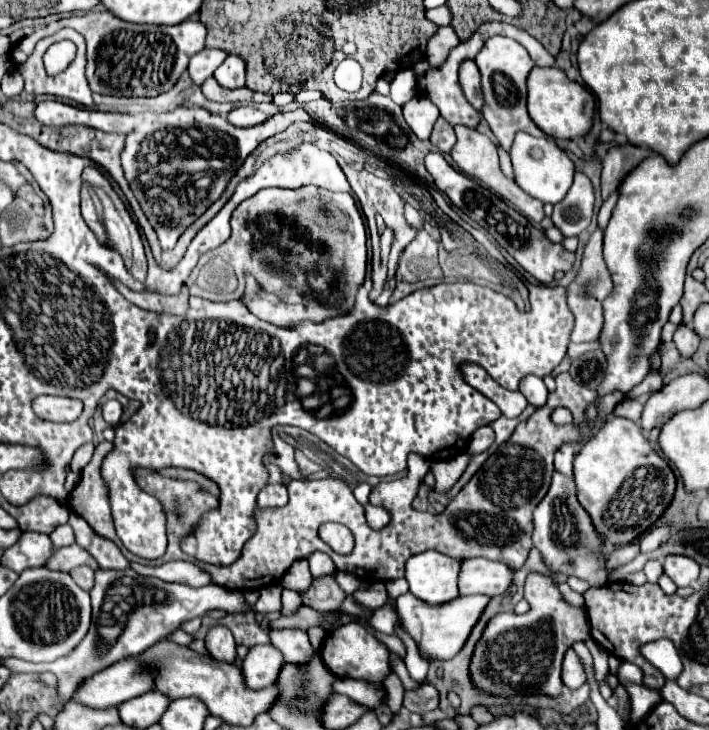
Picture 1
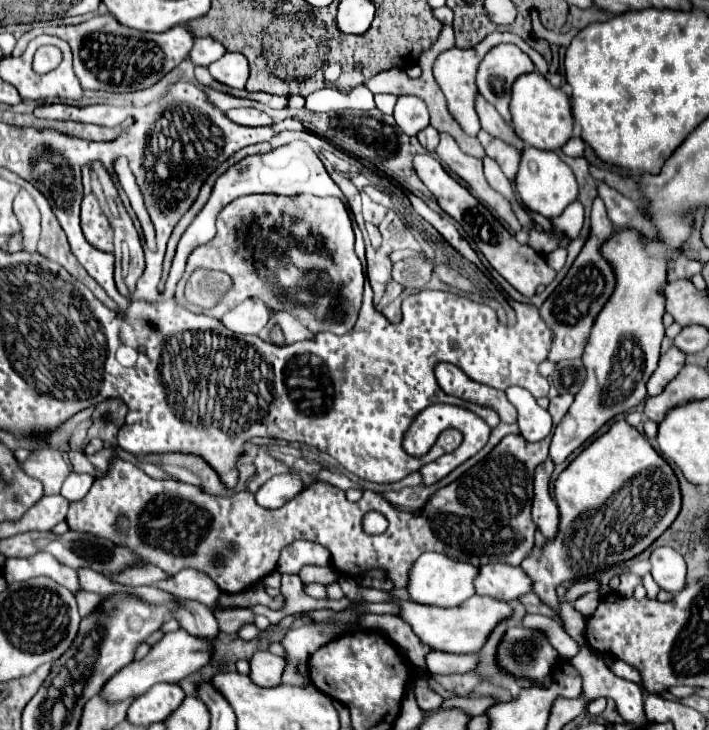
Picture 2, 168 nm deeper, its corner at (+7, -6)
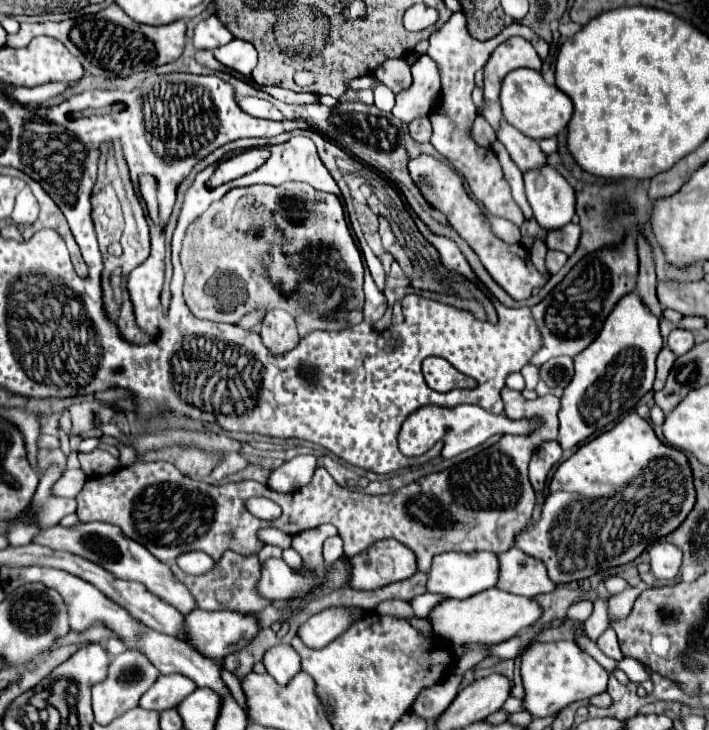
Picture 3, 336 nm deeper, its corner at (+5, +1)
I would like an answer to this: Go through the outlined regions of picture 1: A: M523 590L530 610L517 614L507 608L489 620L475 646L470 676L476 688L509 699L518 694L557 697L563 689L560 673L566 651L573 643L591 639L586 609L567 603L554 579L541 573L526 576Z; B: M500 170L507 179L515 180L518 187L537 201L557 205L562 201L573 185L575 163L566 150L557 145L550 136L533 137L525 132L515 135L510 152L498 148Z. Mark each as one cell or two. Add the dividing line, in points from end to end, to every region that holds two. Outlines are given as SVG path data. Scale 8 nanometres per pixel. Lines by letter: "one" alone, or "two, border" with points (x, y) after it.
A: one
B: two, border (509, 152), (508, 155), (515, 179)

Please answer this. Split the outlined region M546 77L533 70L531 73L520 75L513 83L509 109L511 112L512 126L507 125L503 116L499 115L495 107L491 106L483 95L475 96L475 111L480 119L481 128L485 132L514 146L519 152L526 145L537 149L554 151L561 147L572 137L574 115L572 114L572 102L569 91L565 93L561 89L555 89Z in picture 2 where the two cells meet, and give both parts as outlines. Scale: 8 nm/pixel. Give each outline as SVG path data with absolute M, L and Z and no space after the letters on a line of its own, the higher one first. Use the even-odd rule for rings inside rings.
M533 70L531 73L520 75L513 83L509 109L512 118L512 130L526 142L526 145L537 149L554 151L561 147L572 137L574 115L569 91L555 89L546 77Z
M479 93L475 96L475 111L480 119L481 128L485 132L514 146L519 152L526 147L526 142L523 142L515 134L512 126L507 125L506 121L503 120L503 116L499 115L495 107L492 107L491 103Z

